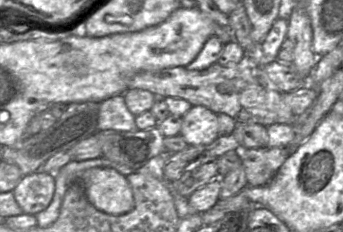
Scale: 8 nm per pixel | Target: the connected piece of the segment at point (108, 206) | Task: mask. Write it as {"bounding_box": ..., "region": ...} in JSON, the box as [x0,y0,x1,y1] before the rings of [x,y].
{"bounding_box":[79,168,134,215],"region":[[[91,168],[79,174],[88,201],[99,211],[122,215],[134,208],[129,182],[112,168]]]}

